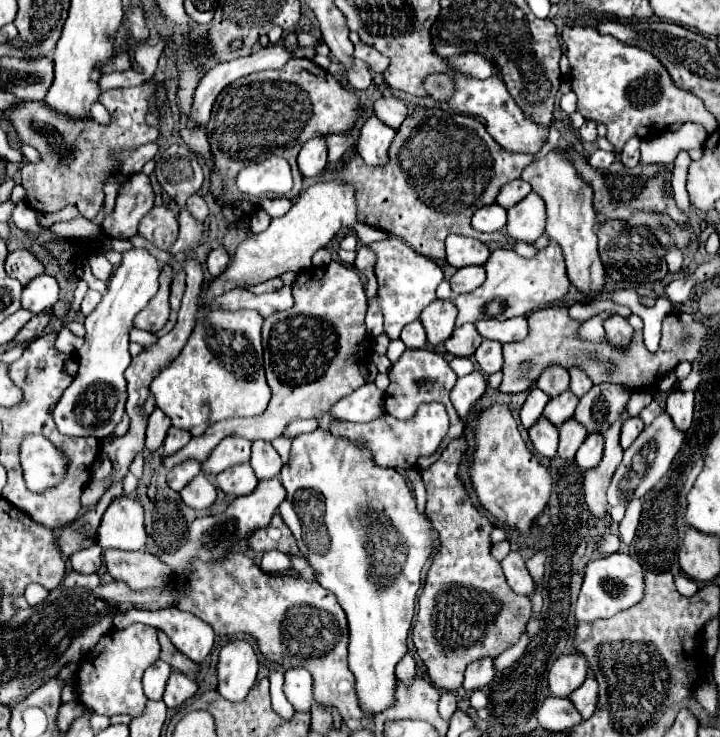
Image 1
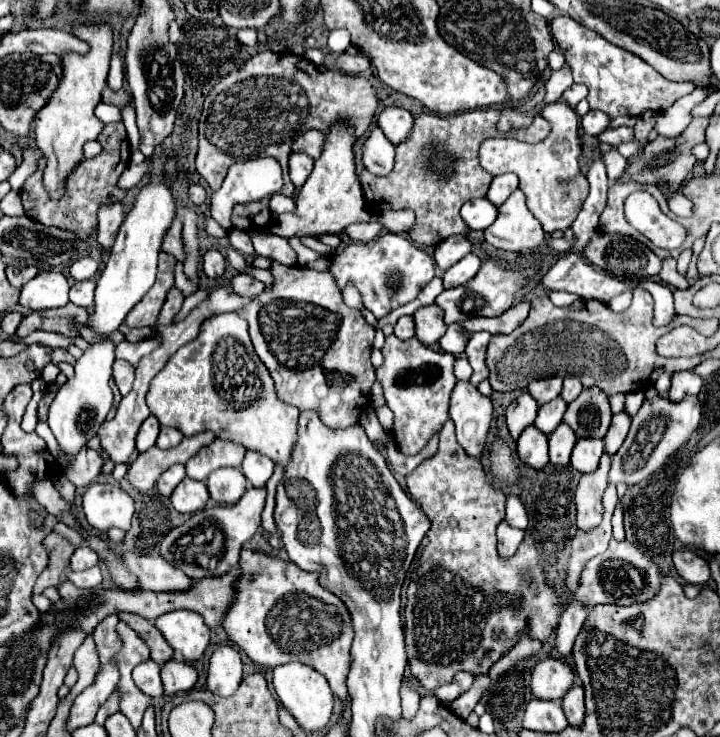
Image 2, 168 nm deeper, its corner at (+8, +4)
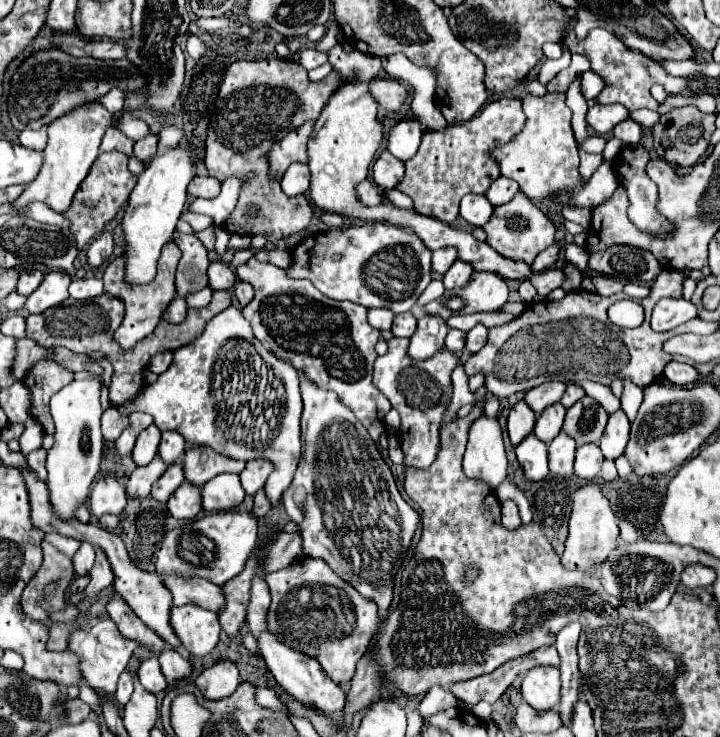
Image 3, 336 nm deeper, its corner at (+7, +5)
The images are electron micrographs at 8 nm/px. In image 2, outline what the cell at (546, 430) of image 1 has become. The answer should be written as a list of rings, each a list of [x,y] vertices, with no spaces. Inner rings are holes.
[[[529,425],[517,439],[517,453],[519,453],[521,461],[525,461],[531,467],[535,467],[535,469],[545,467],[545,463],[549,461],[547,435],[539,433],[539,429],[535,429],[535,425]]]

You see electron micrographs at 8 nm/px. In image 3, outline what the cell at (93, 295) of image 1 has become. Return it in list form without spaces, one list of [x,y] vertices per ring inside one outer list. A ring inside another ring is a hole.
[[[96,276],[78,278],[70,284],[70,296],[76,300],[88,300],[88,298],[96,298],[100,294],[104,294],[104,286],[102,286],[102,280]]]

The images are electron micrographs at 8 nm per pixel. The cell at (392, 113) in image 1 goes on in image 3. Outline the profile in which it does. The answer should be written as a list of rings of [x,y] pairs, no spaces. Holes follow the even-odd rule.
[[[404,118],[400,122],[396,122],[396,126],[390,130],[388,134],[388,152],[406,162],[410,160],[418,146],[420,146],[420,138],[422,138],[422,130],[416,118]]]

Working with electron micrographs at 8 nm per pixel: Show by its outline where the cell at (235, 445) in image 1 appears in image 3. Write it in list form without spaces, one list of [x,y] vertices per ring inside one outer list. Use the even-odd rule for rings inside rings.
[[[188,446],[188,450],[184,452],[184,478],[198,488],[202,488],[208,480],[222,472],[240,474],[244,466],[244,460],[232,460],[208,446]]]

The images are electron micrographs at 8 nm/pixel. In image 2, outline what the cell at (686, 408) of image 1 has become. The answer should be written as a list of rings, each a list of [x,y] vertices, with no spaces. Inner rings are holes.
[[[689,371],[673,373],[669,397],[671,401],[683,401],[683,397],[687,395],[697,395],[701,391],[701,385],[703,385],[703,379],[695,373],[689,373]]]

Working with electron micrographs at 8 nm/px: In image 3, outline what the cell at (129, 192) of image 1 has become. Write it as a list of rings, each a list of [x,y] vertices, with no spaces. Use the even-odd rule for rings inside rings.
[[[106,232],[106,234],[98,236],[98,238],[90,244],[90,248],[88,248],[88,252],[86,252],[88,264],[90,264],[92,268],[102,266],[102,264],[112,256],[112,250],[114,250],[112,232]]]

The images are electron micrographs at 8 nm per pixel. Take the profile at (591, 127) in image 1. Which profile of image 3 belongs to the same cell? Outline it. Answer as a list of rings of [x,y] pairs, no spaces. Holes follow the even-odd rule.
[[[596,104],[588,110],[588,124],[594,132],[598,134],[606,134],[610,132],[616,124],[620,124],[622,120],[626,120],[630,114],[624,106],[620,104],[610,104],[610,106],[604,106],[604,104]]]

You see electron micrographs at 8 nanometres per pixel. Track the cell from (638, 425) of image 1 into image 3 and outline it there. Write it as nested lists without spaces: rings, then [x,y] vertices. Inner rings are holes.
[[[622,410],[610,414],[608,426],[600,440],[600,450],[602,450],[604,458],[616,460],[618,456],[622,456],[622,452],[628,444],[628,434],[630,434],[630,422],[628,422],[626,414]]]

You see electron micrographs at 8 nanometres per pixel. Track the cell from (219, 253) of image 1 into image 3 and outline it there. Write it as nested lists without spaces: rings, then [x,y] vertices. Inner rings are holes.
[[[214,260],[210,264],[208,278],[210,278],[210,288],[212,290],[230,290],[236,284],[234,270],[222,260]]]

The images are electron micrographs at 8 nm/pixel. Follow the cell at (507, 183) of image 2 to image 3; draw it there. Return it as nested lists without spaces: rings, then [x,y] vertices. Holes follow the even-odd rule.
[[[500,176],[500,178],[488,188],[486,198],[488,198],[494,206],[500,206],[500,204],[504,204],[504,202],[510,202],[518,190],[520,190],[520,188],[518,188],[518,184],[516,184],[514,180]]]

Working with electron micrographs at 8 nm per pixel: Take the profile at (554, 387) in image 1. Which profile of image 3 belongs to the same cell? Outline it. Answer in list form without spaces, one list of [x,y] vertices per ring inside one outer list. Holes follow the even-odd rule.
[[[544,382],[544,384],[536,386],[536,388],[532,388],[530,392],[526,392],[524,402],[528,402],[532,412],[536,416],[540,416],[544,412],[544,408],[560,402],[564,390],[566,390],[564,382]]]

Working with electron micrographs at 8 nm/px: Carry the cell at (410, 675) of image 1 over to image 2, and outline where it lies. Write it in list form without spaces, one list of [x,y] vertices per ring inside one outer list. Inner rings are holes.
[[[403,685],[401,687],[401,707],[403,707],[403,717],[411,719],[419,709],[419,693]]]

